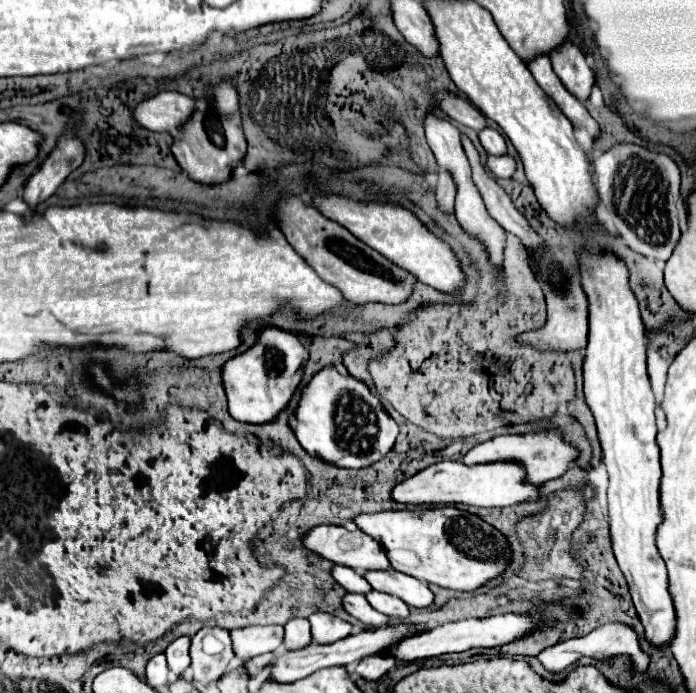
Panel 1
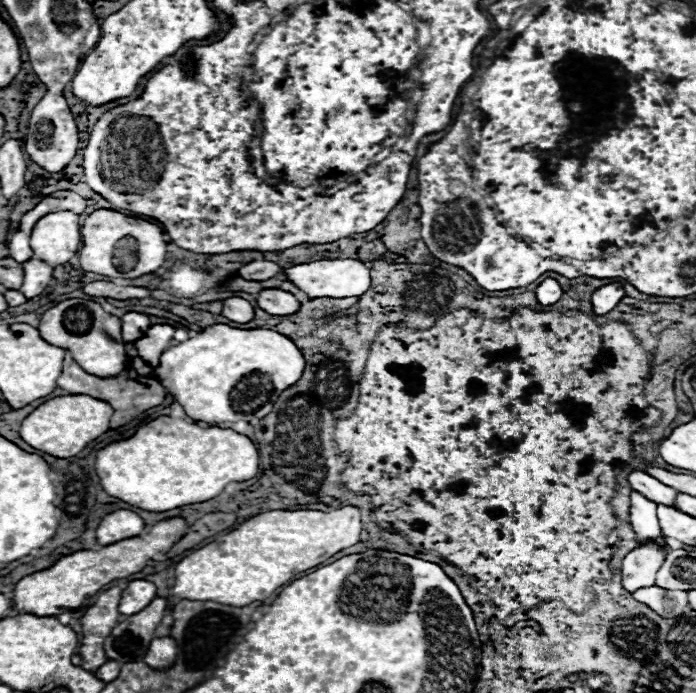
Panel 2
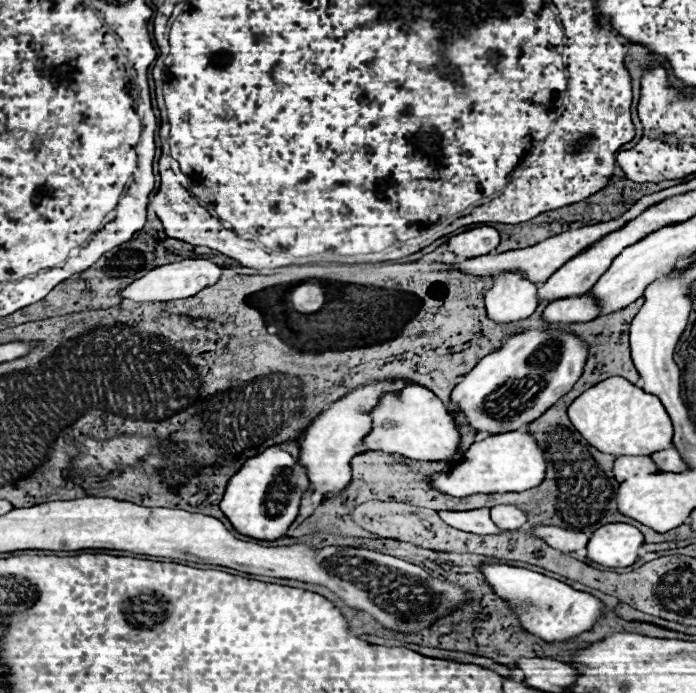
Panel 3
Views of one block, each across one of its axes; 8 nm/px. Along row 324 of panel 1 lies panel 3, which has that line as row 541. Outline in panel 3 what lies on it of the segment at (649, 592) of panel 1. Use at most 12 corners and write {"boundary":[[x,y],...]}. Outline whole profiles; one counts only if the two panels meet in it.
{"boundary":[[624,522],[600,526],[588,558],[624,568],[638,560],[642,532]]}

